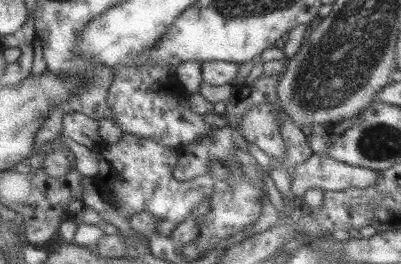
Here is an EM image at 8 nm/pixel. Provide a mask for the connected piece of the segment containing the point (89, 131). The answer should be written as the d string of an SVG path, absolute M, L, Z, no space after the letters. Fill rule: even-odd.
M75 111L68 113L64 115L62 127L63 135L90 149L103 143L99 133L98 120L88 115Z

